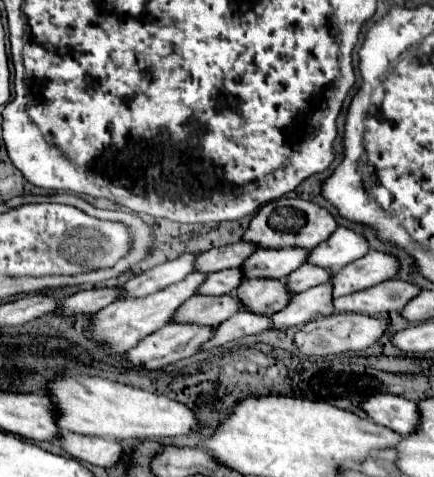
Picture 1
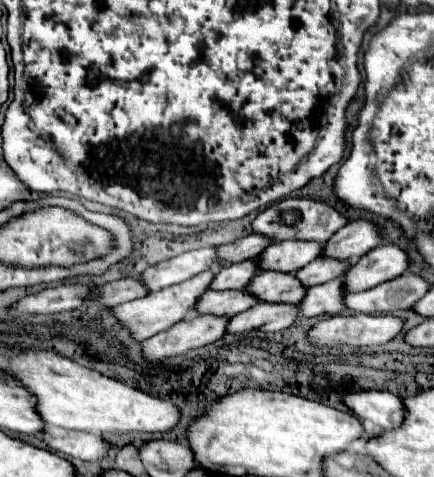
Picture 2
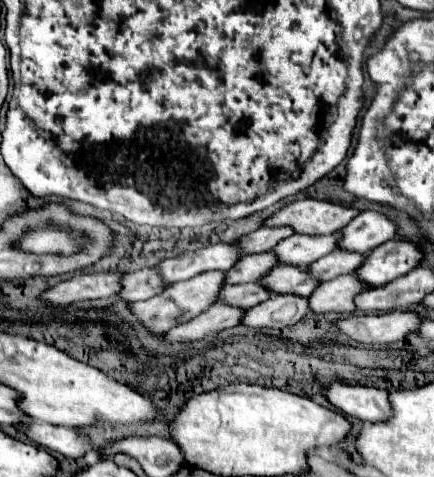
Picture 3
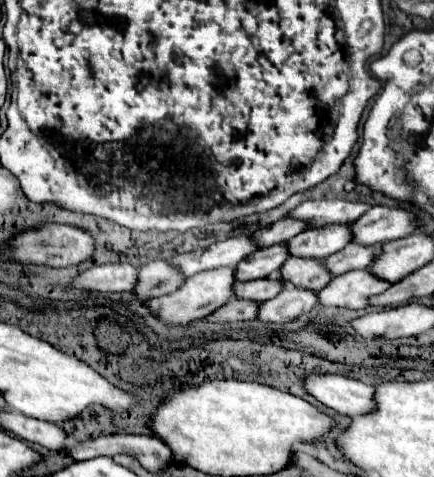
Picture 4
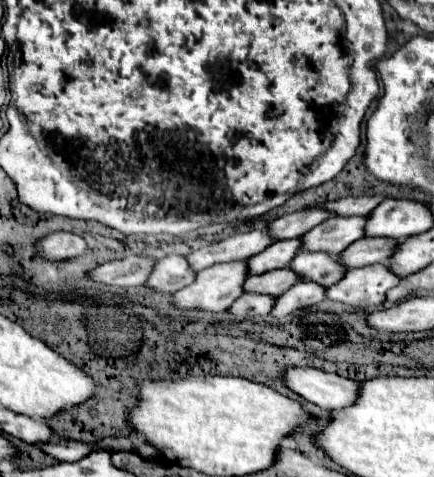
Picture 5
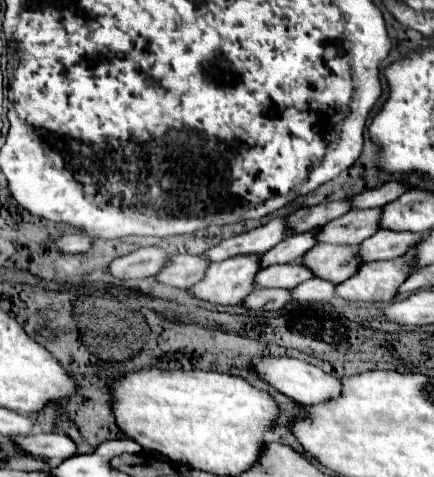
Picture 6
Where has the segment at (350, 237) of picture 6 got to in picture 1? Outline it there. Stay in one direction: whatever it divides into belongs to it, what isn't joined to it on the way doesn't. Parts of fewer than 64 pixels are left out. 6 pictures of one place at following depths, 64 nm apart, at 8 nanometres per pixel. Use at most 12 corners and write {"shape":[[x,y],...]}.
{"shape":[[258,248],[246,278],[286,278],[306,264],[308,248]]}

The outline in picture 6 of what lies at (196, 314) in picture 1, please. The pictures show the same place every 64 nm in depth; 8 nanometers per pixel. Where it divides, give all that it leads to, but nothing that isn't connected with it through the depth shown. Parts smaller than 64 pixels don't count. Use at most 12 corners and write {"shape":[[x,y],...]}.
{"shape":[[302,262],[258,272],[260,288],[296,288],[314,272]]}

